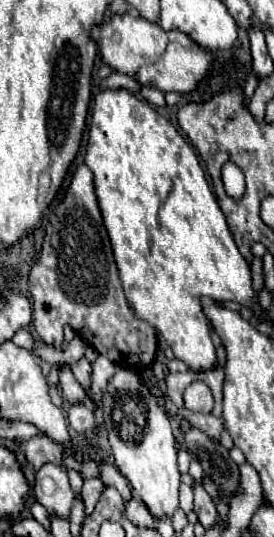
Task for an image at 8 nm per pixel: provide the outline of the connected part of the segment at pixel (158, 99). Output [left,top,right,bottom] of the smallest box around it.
[141,87,165,107]

